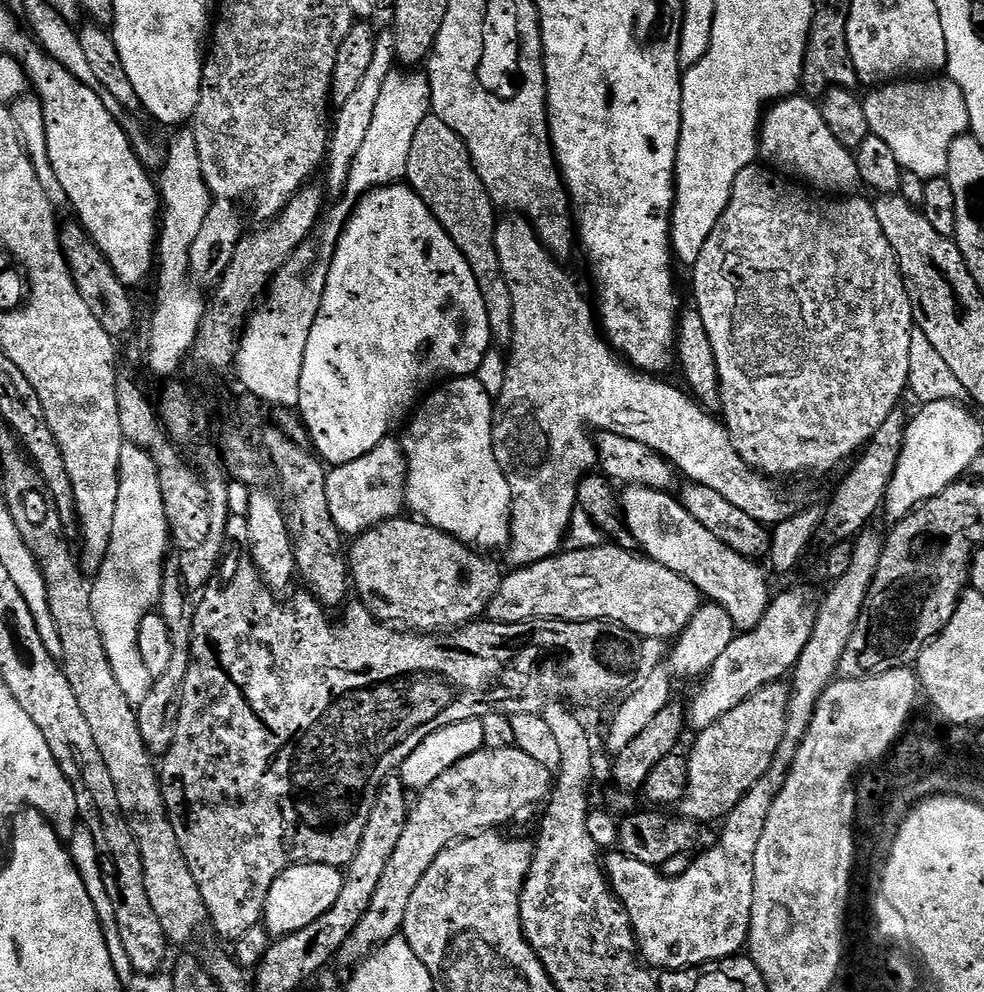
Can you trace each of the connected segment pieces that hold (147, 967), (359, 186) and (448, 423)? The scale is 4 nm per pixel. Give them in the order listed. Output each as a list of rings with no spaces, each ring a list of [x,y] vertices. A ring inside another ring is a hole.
[[[105,770],[88,772],[84,780],[88,780],[88,788],[92,788],[92,792],[96,792],[100,800],[104,800],[104,808],[112,808],[112,816],[116,816],[116,820],[104,820],[104,824],[96,824],[96,828],[100,828],[100,840],[104,840],[104,848],[108,848],[108,852],[99,852],[98,856],[103,863],[110,863],[112,870],[113,877],[111,876],[107,890],[115,907],[123,945],[137,975],[155,975],[166,958],[170,941],[162,930],[162,924],[146,895],[145,874],[142,870],[142,858],[137,840],[133,837],[117,805],[117,792],[114,790],[110,774]]]
[[[394,70],[388,75],[382,86],[382,94],[378,94],[378,102],[374,106],[370,131],[366,134],[362,150],[358,150],[348,175],[348,188],[353,192],[353,197],[359,198],[374,188],[405,179],[410,142],[414,140],[418,126],[422,126],[422,122],[431,112],[430,82],[423,71]]]
[[[462,376],[429,391],[423,404],[424,409],[407,421],[408,433],[402,443],[407,461],[407,511],[477,550],[507,549],[512,504],[510,486],[492,449],[493,393],[488,393],[480,378]]]

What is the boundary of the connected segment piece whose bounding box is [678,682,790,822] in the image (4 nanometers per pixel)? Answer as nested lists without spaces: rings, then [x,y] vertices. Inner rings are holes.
[[[787,683],[767,684],[750,698],[746,698],[730,714],[722,714],[695,737],[692,753],[687,753],[688,785],[678,805],[685,820],[701,822],[723,821],[734,806],[762,778],[781,742],[788,709]]]

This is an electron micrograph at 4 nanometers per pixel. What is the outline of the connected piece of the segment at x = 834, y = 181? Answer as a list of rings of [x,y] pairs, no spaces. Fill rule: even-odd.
[[[804,94],[789,96],[786,100],[775,101],[765,111],[758,129],[759,159],[769,169],[809,189],[821,188],[824,194],[855,193],[852,191],[856,187],[859,189],[862,181],[853,153],[844,148],[834,134],[830,134],[819,103],[812,101],[811,104],[807,99],[811,100]]]

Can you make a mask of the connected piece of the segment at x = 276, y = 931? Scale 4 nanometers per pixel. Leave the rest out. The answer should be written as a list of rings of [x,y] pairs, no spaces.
[[[295,864],[287,868],[270,886],[262,924],[273,937],[294,934],[320,919],[337,902],[342,891],[345,873],[325,864]]]

